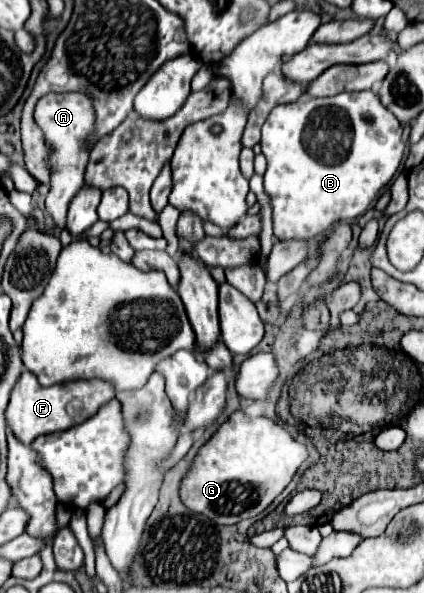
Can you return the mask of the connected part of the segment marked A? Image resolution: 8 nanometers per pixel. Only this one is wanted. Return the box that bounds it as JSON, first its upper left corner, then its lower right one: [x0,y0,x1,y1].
[34,93,94,229]

